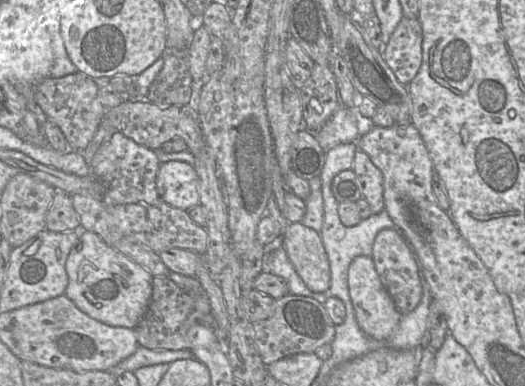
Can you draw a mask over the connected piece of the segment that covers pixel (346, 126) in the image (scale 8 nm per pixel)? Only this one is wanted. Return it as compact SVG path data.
M341 106L314 136L327 152L339 144L356 142L370 127L373 127L371 117L361 118L356 108Z

